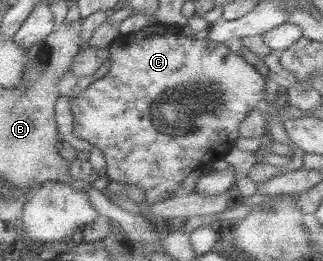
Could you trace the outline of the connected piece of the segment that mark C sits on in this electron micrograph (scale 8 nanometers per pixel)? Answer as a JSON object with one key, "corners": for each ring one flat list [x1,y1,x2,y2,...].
{"corners":[[153,26,145,27,137,33,119,34,107,46,109,69,101,78,96,79,85,89,79,93,79,97,70,97,69,110,71,110,73,121,73,134,88,142,91,147,97,147,104,156,105,176,109,181,119,182,121,185,131,184,143,190,143,202,148,206,154,202,165,200,175,195,177,187,181,184,181,180,187,176,189,172,201,169,204,165,210,165,216,160,223,159,223,156,234,146,234,140,238,137,238,126,245,118,245,115,257,107,257,103,264,98,265,94,265,77,257,73,253,66,249,65,243,57,236,55,230,51,224,44,215,44,205,39,191,39,191,36,184,37,182,34,177,35,171,28,165,28,163,34,159,34,157,30,153,32]]}

